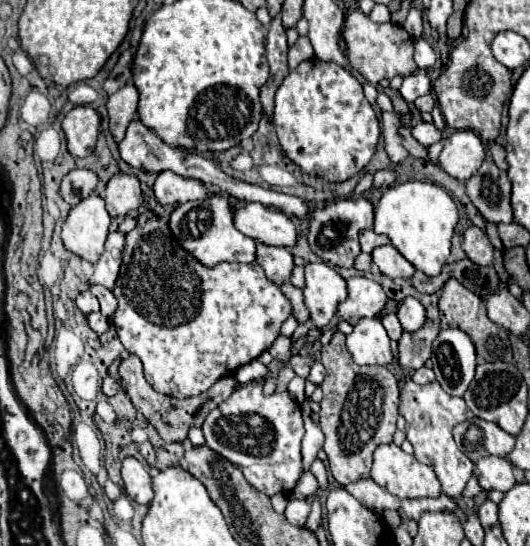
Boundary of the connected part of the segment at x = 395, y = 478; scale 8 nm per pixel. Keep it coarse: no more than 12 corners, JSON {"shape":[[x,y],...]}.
{"shape":[[395,443],[375,449],[371,477],[399,499],[439,497],[433,467]]}

